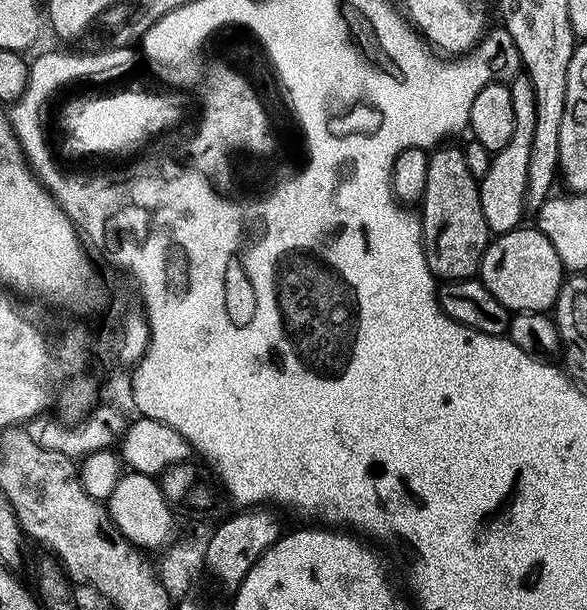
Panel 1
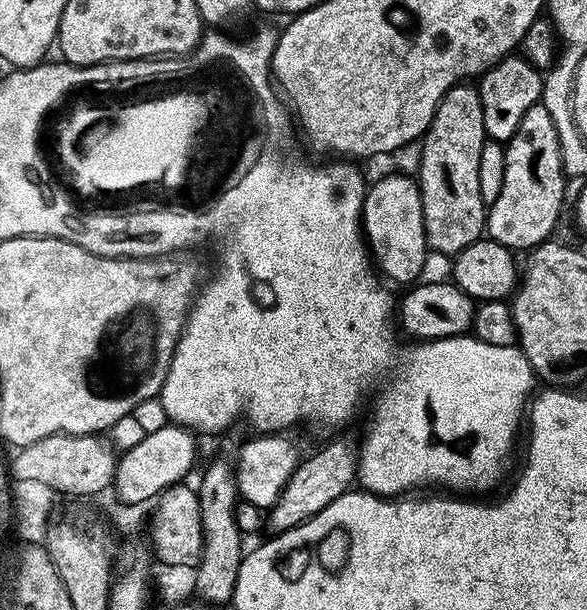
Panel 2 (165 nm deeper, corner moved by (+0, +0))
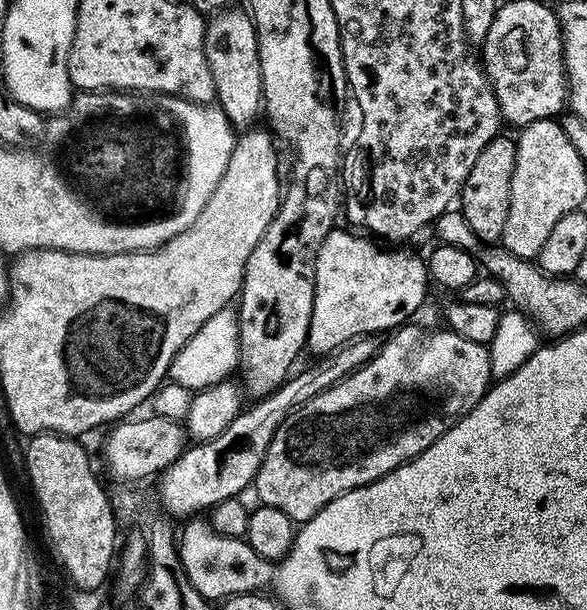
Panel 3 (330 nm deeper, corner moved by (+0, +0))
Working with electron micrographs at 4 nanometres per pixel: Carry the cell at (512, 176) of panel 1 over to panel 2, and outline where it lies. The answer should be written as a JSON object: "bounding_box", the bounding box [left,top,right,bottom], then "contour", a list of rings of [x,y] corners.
{"bounding_box":[486,104,566,250],"contour":[[[544,104],[526,110],[522,122],[518,122],[518,130],[506,141],[504,153],[506,170],[502,174],[502,191],[495,202],[487,205],[486,236],[513,250],[531,250],[555,233],[552,231],[566,205],[566,177],[562,170],[562,150],[558,150],[558,130],[554,130]]]}

